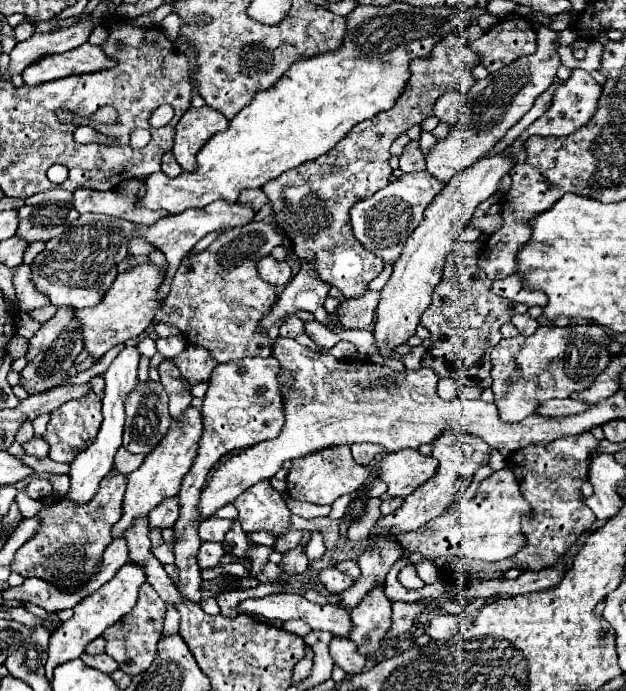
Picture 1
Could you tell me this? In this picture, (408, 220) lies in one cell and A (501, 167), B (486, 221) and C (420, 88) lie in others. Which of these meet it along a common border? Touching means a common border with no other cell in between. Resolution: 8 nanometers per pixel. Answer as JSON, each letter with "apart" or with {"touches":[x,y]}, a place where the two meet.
{"A":{"touches":[417,224]},"B":"apart","C":{"touches":[352,229]}}

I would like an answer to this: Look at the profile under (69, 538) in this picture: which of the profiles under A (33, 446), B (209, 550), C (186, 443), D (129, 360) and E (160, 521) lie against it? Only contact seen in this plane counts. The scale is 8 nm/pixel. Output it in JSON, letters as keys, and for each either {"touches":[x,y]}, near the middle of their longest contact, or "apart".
{"A":"apart","B":"apart","C":{"touches":[121,509]},"D":{"touches":[93,496]},"E":"apart"}

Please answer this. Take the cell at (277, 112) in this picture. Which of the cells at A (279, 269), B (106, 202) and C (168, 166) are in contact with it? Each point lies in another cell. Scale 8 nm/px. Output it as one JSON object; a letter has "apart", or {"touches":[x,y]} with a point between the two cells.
{"A":"apart","B":{"touches":[148,207]},"C":{"touches":[169,176]}}

